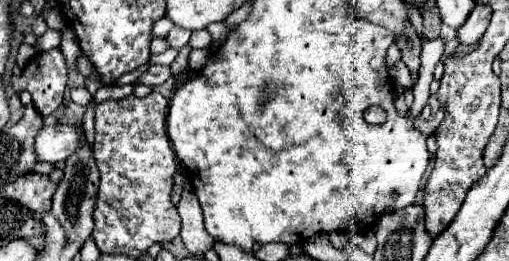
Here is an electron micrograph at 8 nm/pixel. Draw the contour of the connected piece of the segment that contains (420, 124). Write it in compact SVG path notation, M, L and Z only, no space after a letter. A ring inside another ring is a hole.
M440 105L435 117L433 120L423 120L421 118L416 118L414 120L414 126L421 133L425 134L426 137L431 136L439 124L442 122L445 115L445 106Z

